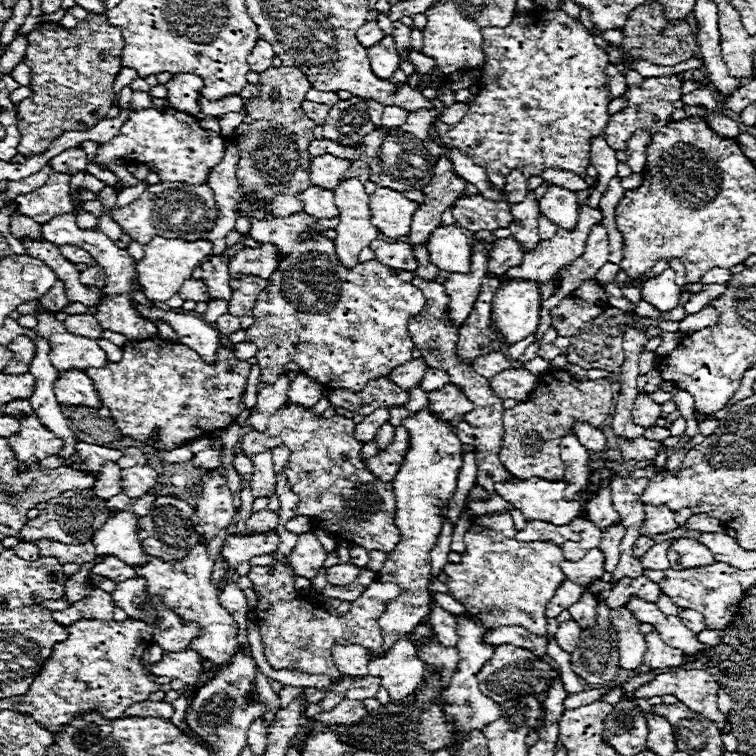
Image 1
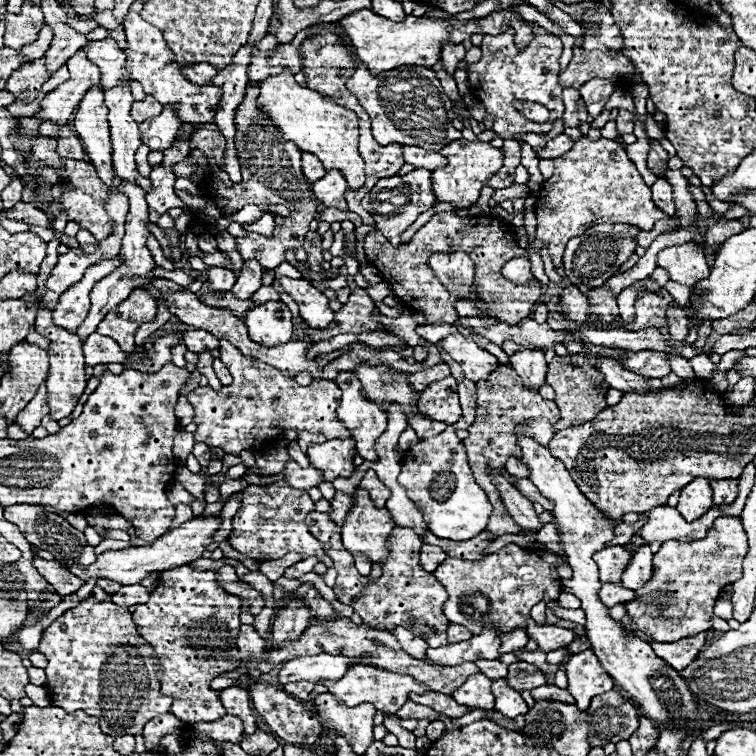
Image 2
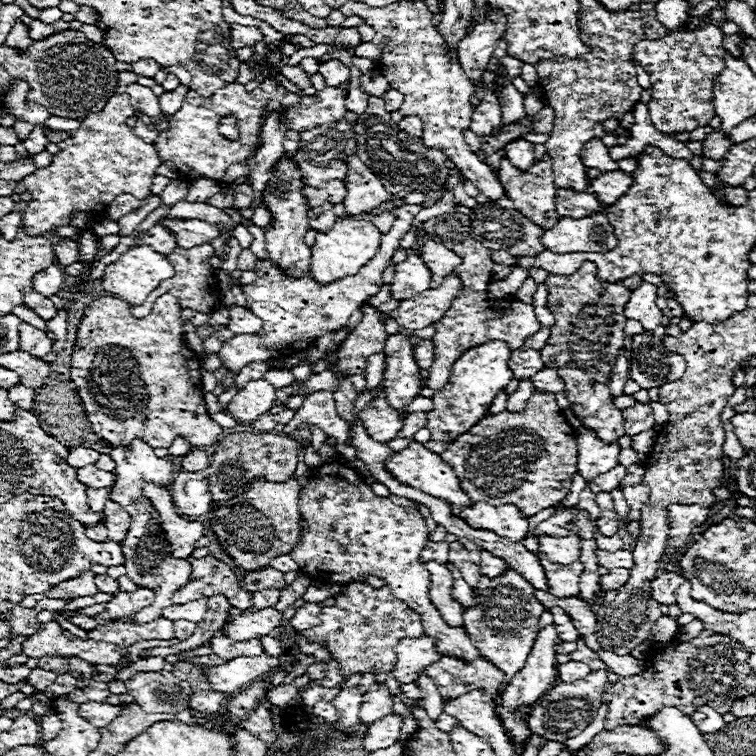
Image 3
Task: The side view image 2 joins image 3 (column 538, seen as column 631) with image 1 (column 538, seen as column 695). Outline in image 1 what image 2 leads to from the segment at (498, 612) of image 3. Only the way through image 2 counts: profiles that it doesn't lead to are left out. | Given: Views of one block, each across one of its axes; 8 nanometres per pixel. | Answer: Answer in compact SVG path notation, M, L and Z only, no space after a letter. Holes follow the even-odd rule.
M508 512L500 516L475 516L472 525L464 536L466 550L462 560L448 564L450 570L444 566L450 596L456 598L466 612L480 618L480 624L486 630L516 624L528 628L528 632L546 636L546 604L560 586L560 580L566 580L560 570L560 562L564 560L562 548L554 542L540 540L530 544L518 542L514 538L516 528Z

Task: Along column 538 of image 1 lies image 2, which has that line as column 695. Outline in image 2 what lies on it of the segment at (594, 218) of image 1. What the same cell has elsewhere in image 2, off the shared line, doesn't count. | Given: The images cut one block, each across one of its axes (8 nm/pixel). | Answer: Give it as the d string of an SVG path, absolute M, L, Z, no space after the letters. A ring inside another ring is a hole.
M694 242L664 248L658 254L658 266L668 270L670 280L688 286L704 280L710 274L710 268L704 260L704 250L700 248L700 244Z

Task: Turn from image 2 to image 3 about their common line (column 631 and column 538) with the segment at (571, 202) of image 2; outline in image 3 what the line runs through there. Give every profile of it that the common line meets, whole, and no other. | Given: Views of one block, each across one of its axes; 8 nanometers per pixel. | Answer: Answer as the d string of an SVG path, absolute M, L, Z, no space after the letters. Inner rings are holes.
M548 152L542 156L542 160L534 162L532 168L528 170L518 170L506 156L500 160L500 168L498 168L498 178L506 190L506 196L514 202L514 206L528 216L534 224L542 226L544 230L552 228L552 224L556 224L556 220L560 220L560 216L556 214L556 186L554 186L554 170L552 170L552 158L548 156Z

